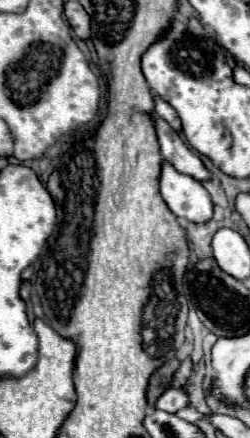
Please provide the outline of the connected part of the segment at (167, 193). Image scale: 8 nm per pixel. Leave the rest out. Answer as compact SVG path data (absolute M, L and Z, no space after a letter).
M162 162L160 194L168 208L188 222L206 222L212 218L212 200L208 190L194 180L178 172L170 162Z

